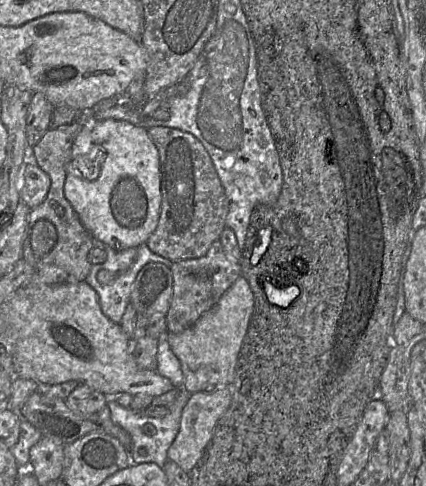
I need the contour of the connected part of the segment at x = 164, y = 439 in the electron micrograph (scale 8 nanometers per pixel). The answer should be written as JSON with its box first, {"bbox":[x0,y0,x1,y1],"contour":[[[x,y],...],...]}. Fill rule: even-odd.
{"bbox":[108,388,190,469],"contour":[[[174,388],[165,394],[154,397],[150,406],[169,407],[167,415],[161,418],[145,416],[140,410],[131,410],[118,404],[114,398],[108,398],[111,421],[127,431],[131,436],[131,448],[128,453],[132,463],[155,463],[163,469],[167,459],[167,451],[177,436],[184,406],[189,400],[190,393],[182,388]],[[145,448],[146,454],[140,455],[139,449]]]}

